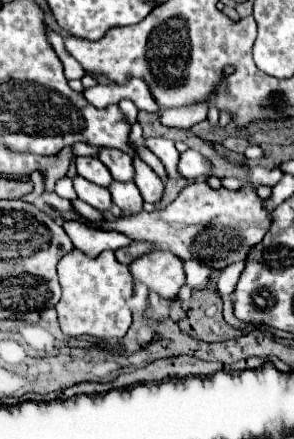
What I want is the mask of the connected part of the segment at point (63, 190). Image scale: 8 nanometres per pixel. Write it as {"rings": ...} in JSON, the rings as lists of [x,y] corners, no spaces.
{"rings":[[[60,178],[58,182],[56,182],[56,188],[54,188],[54,192],[58,194],[58,196],[62,196],[62,198],[76,198],[76,192],[74,192],[74,188],[72,188],[72,180],[70,178]]]}

